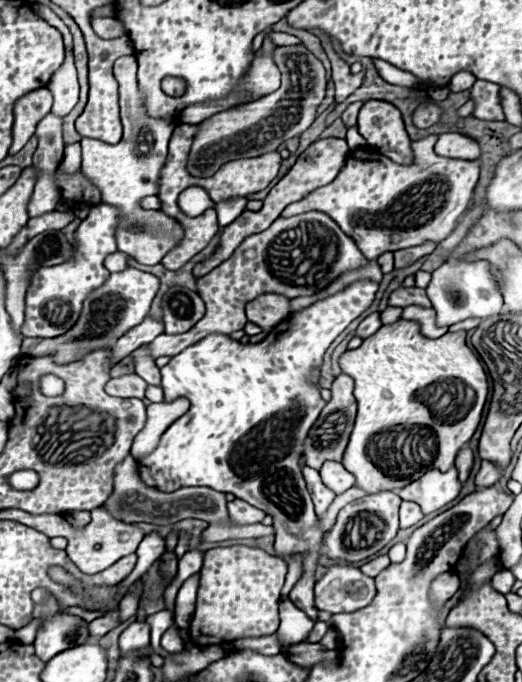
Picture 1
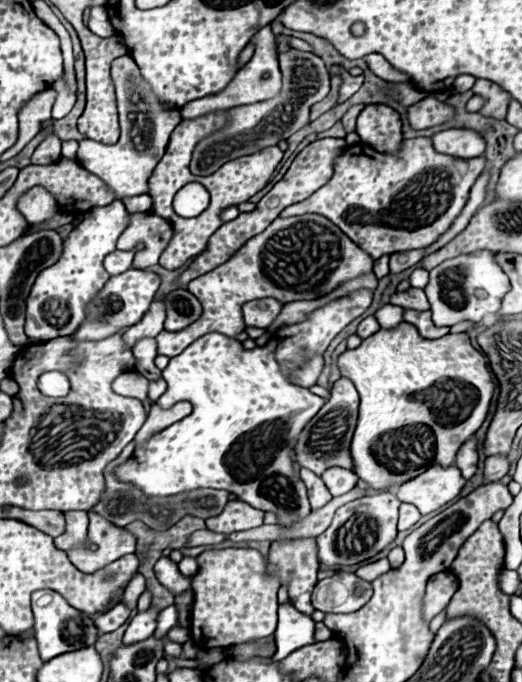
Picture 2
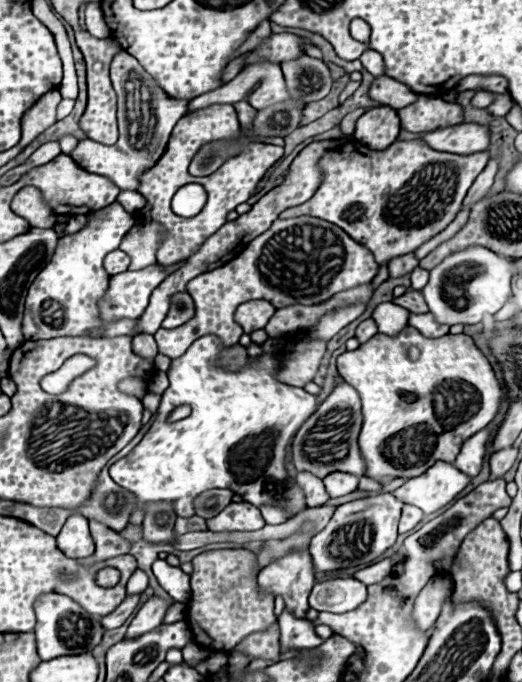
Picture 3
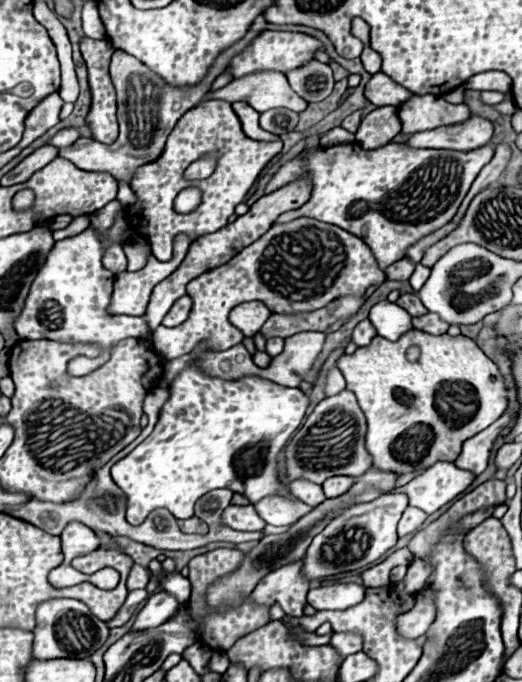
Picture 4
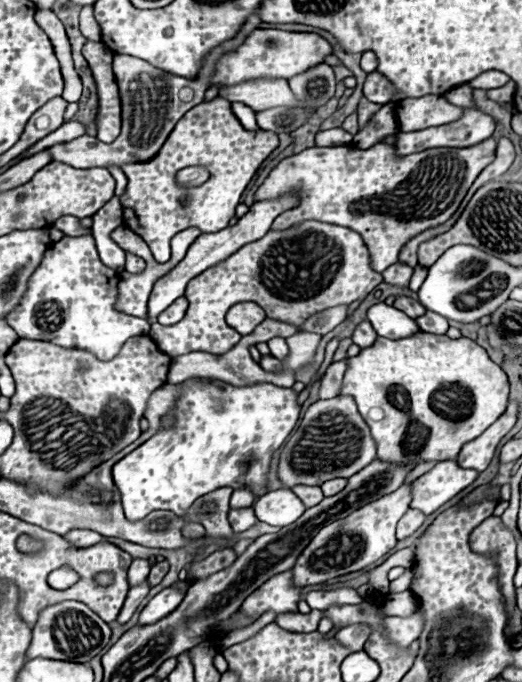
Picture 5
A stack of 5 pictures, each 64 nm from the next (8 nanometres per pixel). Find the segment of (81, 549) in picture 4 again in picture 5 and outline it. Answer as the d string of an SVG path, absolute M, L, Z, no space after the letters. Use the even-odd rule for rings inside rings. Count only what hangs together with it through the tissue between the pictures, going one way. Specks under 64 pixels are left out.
M70 530L70 534L66 534L64 538L76 548L88 548L88 546L94 546L104 540L102 534L96 534L90 530Z

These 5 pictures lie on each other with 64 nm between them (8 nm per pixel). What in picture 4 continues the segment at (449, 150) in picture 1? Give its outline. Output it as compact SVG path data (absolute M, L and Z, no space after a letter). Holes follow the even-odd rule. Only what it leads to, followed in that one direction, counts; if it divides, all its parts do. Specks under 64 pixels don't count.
M470 116L468 120L452 126L424 130L410 134L404 142L410 148L446 148L446 150L474 150L490 142L494 126L484 118Z

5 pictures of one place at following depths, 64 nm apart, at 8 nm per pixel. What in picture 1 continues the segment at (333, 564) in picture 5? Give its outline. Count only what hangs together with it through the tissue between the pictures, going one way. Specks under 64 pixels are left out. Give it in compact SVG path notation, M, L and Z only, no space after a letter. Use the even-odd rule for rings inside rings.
M378 492L378 494L368 494L368 496L364 496L364 498L358 498L358 500L350 502L350 504L346 504L346 506L344 506L344 508L338 512L338 518L336 518L336 524L332 526L332 530L324 534L324 548L322 548L322 554L324 554L324 556L328 556L332 562L348 562L348 564L350 564L350 562L364 560L364 558L368 558L368 556L376 554L376 552L378 552L380 548L384 548L384 546L386 546L386 544L388 544L388 542L390 542L390 540L396 536L396 532L398 532L398 508L400 508L400 502L402 502L402 500L400 500L400 498L398 498L394 492ZM370 516L376 516L376 518L380 520L380 522L378 522L378 524L380 524L380 528L378 528L378 526L372 526L372 518L370 518ZM366 530L374 530L372 534L368 532L368 538L374 538L374 542L366 542Z

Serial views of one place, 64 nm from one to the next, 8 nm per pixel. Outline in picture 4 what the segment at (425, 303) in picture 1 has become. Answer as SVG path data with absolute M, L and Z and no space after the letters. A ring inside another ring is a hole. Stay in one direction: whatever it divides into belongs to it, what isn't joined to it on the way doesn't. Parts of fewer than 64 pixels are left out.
M402 294L402 296L396 300L396 304L398 304L400 308L404 308L410 316L422 316L422 314L428 312L428 310L422 306L422 302L420 302L420 298L418 298L416 294Z

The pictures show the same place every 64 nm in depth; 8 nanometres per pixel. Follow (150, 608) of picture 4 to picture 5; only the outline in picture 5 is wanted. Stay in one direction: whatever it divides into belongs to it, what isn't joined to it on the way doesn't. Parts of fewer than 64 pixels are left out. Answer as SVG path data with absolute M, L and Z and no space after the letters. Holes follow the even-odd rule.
M166 588L162 592L158 592L140 612L140 620L138 624L152 624L160 618L164 618L166 614L170 614L184 598L184 592L178 588Z

